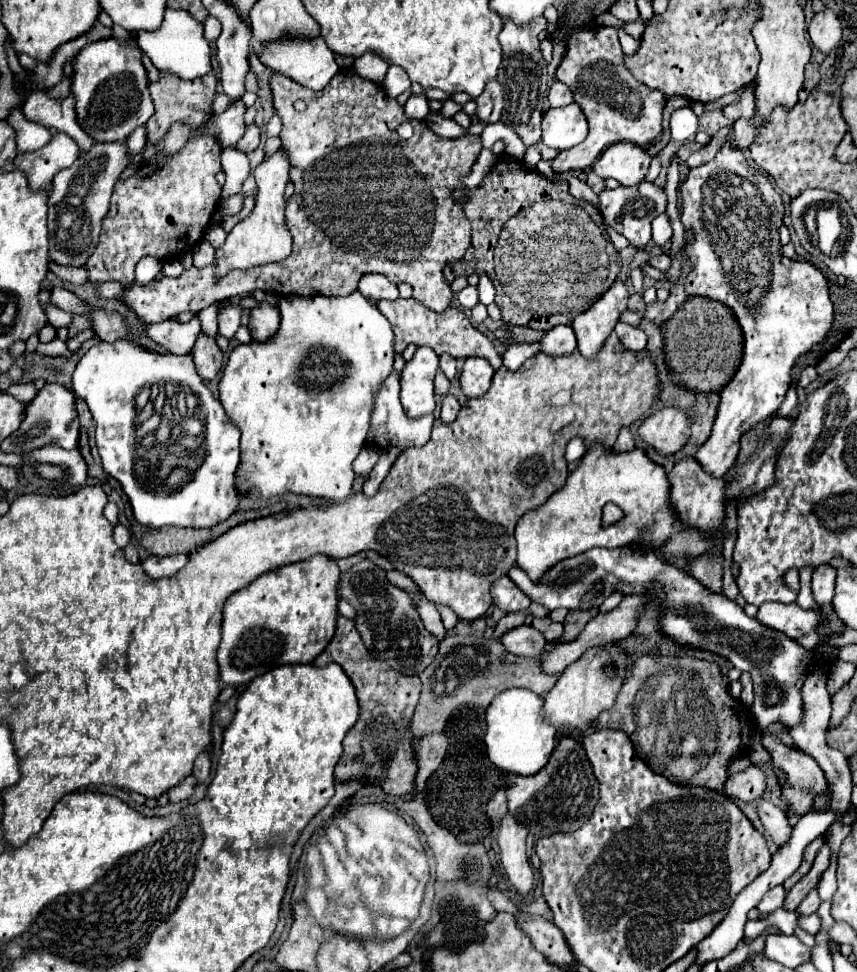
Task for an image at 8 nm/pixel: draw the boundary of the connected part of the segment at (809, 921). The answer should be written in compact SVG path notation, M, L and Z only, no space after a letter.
M816 914L802 915L798 921L799 927L811 935L815 935L820 927L820 919Z

